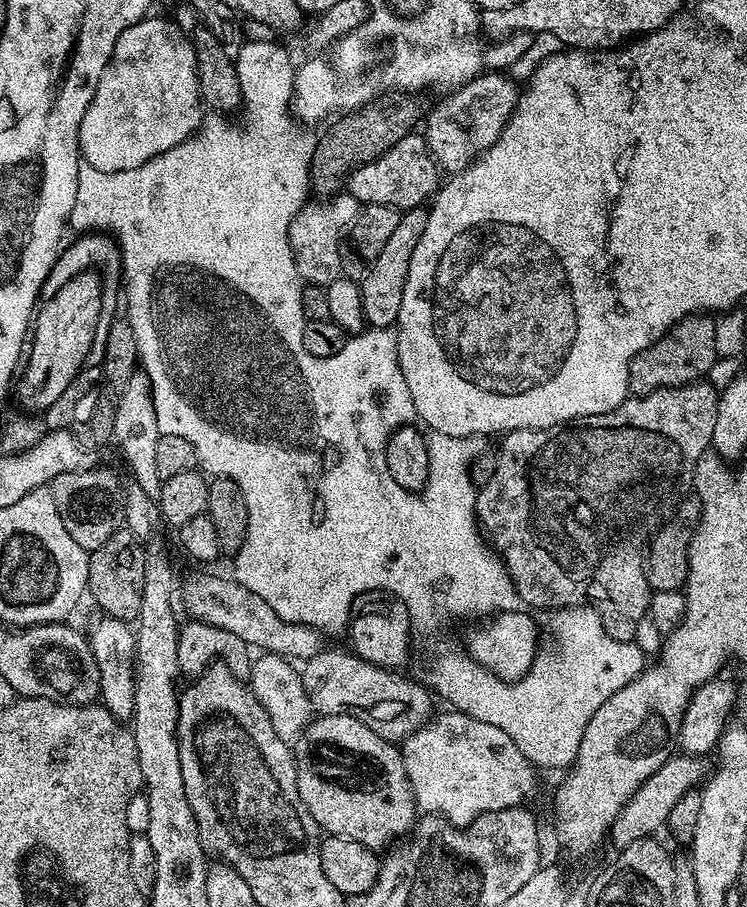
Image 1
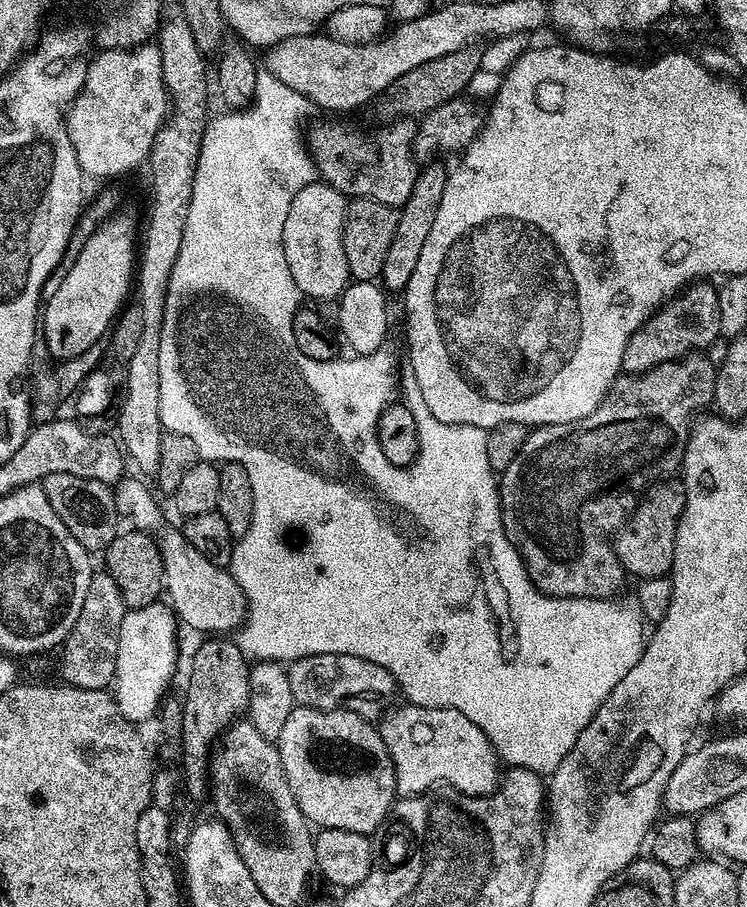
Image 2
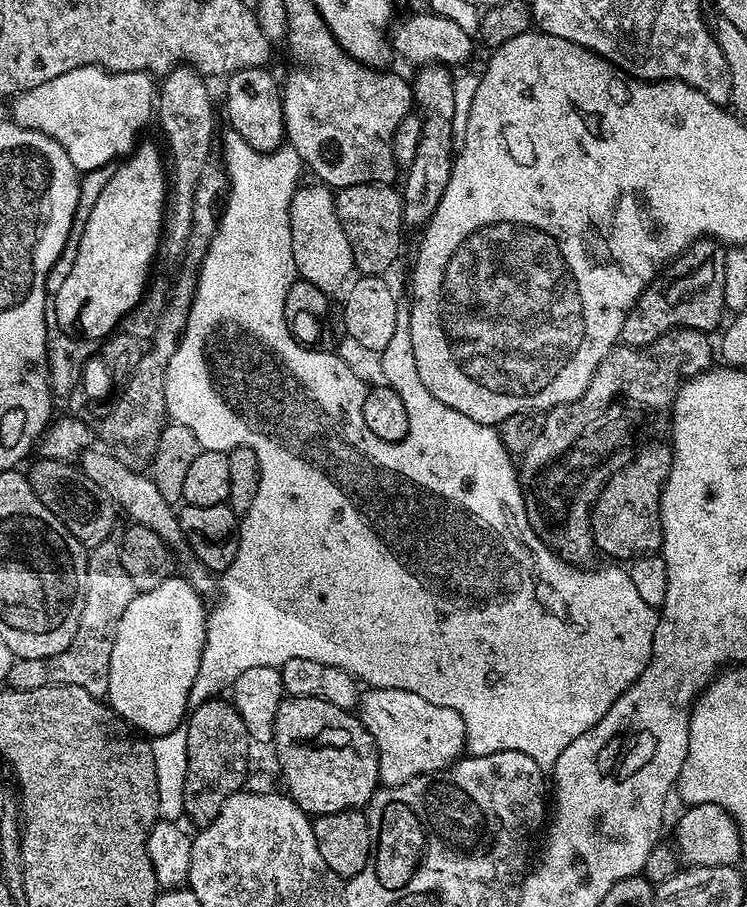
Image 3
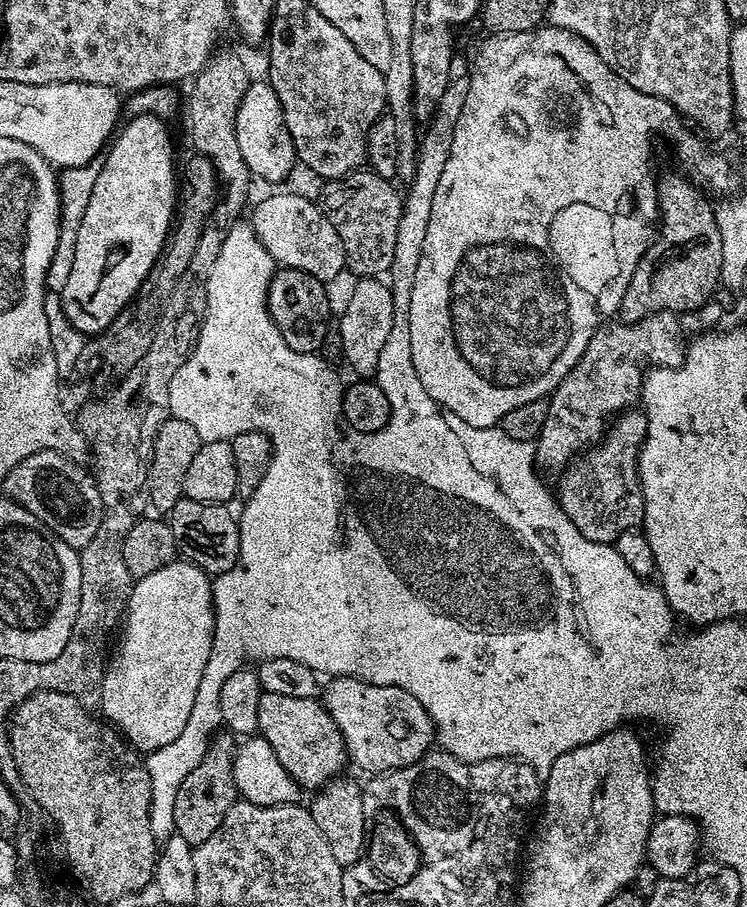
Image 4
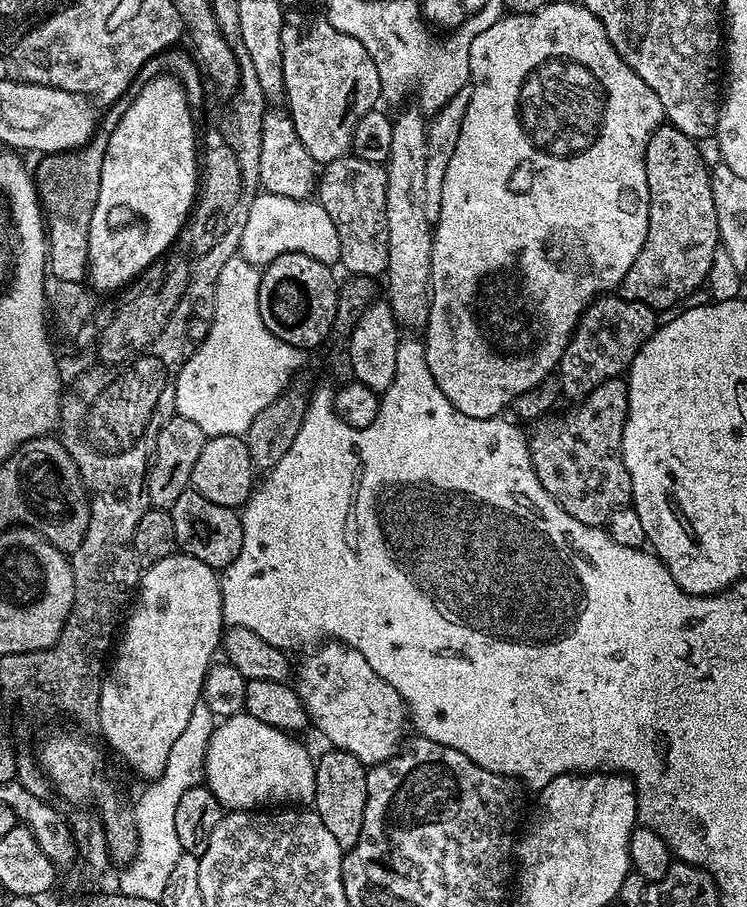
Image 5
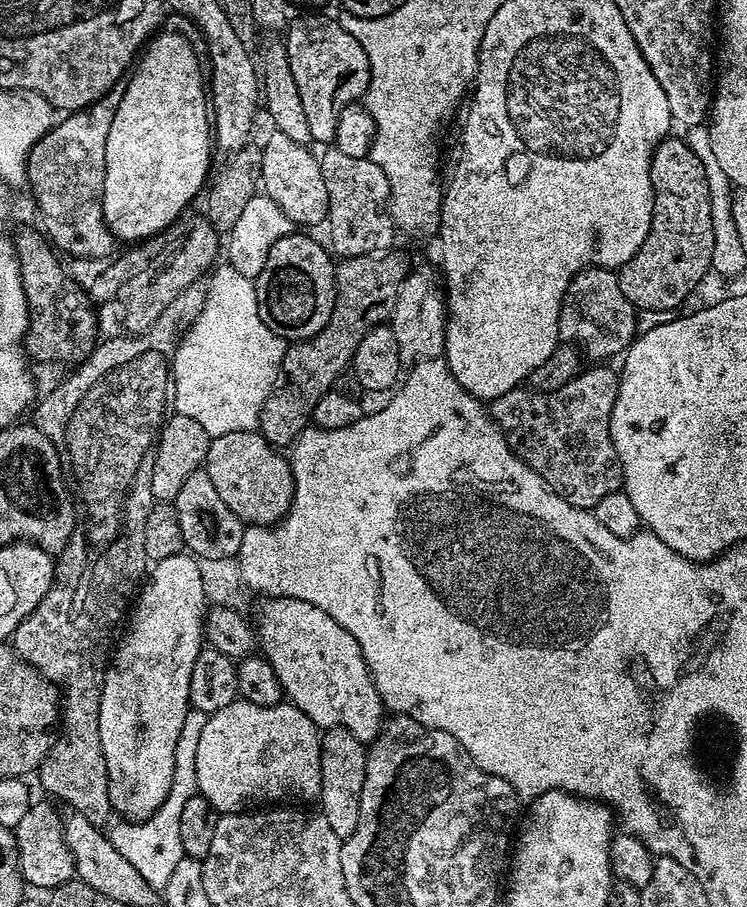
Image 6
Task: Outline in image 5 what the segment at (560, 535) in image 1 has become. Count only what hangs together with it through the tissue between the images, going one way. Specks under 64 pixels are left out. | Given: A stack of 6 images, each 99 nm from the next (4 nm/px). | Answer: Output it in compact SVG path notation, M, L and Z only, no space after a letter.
M620 294L597 296L580 318L572 341L560 359L558 379L561 393L572 402L579 401L604 380L616 378L631 364L644 341L652 337L658 327L657 313L647 304L625 300Z

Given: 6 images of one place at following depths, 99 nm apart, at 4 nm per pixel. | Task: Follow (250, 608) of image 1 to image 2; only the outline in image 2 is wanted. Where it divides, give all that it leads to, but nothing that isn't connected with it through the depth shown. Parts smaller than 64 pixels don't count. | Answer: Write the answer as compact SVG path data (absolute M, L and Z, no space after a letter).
M179 527L168 528L158 536L160 560L164 563L163 591L168 592L167 603L181 625L204 634L232 634L244 623L248 614L248 600L242 586L238 586L228 568L220 568L206 554L190 546Z

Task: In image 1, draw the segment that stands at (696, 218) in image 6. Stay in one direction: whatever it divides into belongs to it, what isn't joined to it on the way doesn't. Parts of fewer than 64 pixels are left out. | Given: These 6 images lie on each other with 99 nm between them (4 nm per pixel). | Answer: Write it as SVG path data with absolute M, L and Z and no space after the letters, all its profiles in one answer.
M693 314L687 316L680 324L676 324L658 342L654 342L646 350L642 350L630 362L628 375L628 391L632 396L646 396L663 388L682 388L686 384L699 381L707 377L708 371L717 360L715 350L715 324L716 320L708 314Z

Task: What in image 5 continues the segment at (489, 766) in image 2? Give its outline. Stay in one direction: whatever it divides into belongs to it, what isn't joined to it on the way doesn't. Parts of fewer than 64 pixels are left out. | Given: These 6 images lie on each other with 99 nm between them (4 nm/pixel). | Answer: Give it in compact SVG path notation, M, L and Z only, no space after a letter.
M324 642L319 645L320 652L312 652L301 664L298 664L298 680L295 685L296 693L300 695L300 701L308 711L308 719L329 741L331 747L341 748L354 758L361 760L365 766L380 764L389 760L394 753L399 752L401 744L406 739L404 731L410 728L408 708L404 704L402 694L394 690L370 667L370 662L362 658L358 650L348 647L343 642Z

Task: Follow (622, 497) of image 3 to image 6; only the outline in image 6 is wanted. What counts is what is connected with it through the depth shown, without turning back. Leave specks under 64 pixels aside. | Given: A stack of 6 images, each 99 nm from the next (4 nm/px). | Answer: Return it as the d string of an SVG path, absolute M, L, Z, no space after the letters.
M588 367L581 370L573 380L566 382L566 386L558 386L558 390L538 392L527 386L510 390L497 400L491 401L490 415L503 432L508 447L521 460L527 462L552 491L557 492L566 502L570 502L570 506L590 510L595 504L602 502L606 494L621 491L624 475L610 434L610 418L614 402L618 398L620 378L615 367Z

